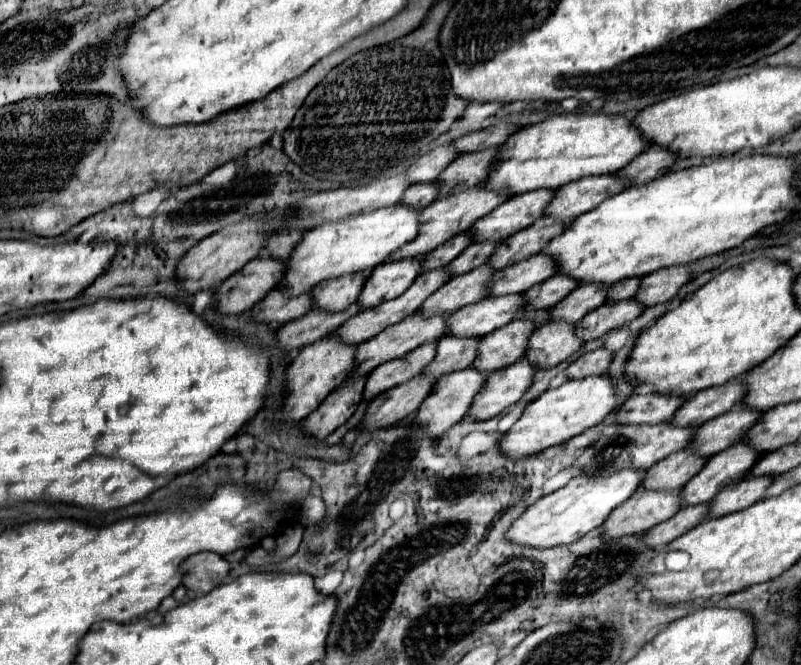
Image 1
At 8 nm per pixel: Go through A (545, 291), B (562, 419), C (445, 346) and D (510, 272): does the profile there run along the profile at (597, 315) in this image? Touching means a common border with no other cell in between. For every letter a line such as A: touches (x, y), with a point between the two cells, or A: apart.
A: apart
B: apart
C: apart
D: apart

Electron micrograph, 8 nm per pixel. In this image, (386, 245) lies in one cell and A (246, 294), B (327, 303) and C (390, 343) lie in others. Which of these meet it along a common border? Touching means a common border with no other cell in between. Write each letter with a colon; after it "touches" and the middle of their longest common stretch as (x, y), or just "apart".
A: touches (284, 274)
B: touches (338, 276)
C: apart

